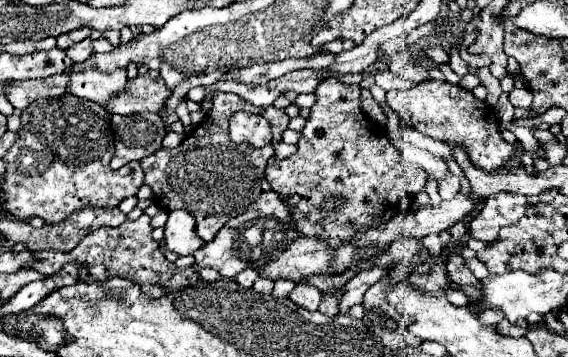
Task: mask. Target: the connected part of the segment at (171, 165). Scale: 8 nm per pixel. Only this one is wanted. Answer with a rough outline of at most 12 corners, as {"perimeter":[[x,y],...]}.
{"perimeter":[[228,92],[180,146],[140,160],[152,202],[210,242],[262,194],[274,146],[228,136],[238,112],[276,140],[290,118]]}

